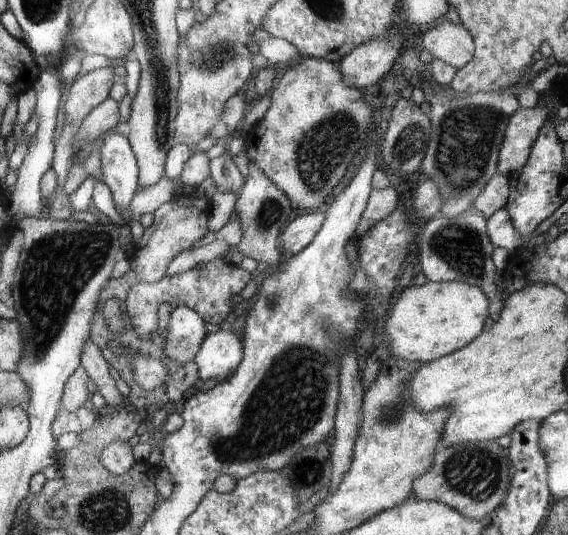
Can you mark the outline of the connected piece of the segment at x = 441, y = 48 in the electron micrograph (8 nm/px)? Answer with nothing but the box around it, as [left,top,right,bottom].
[422,20,474,70]

